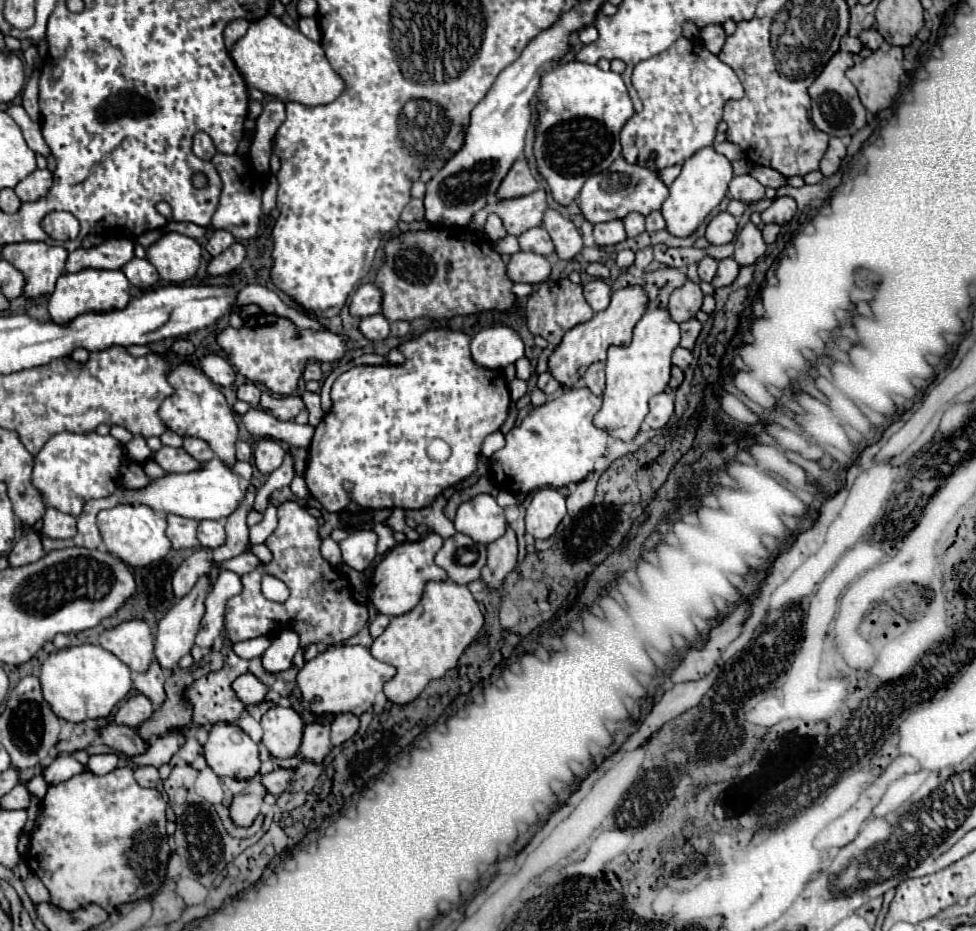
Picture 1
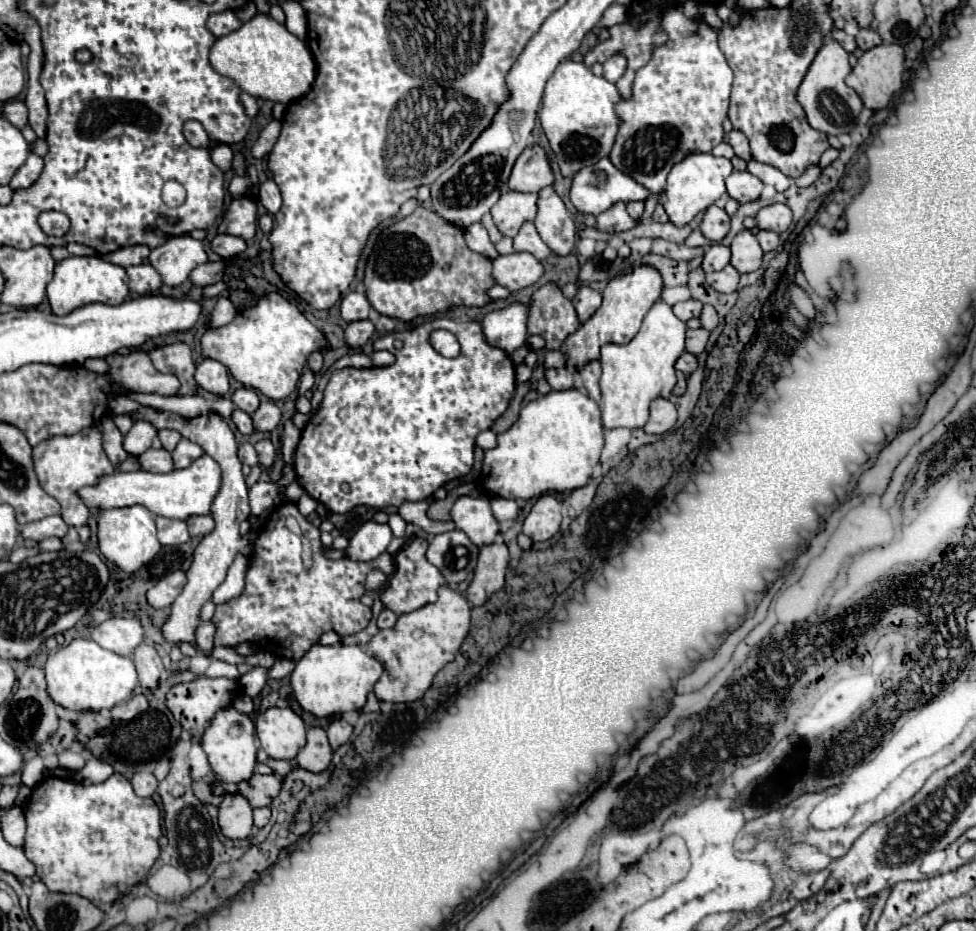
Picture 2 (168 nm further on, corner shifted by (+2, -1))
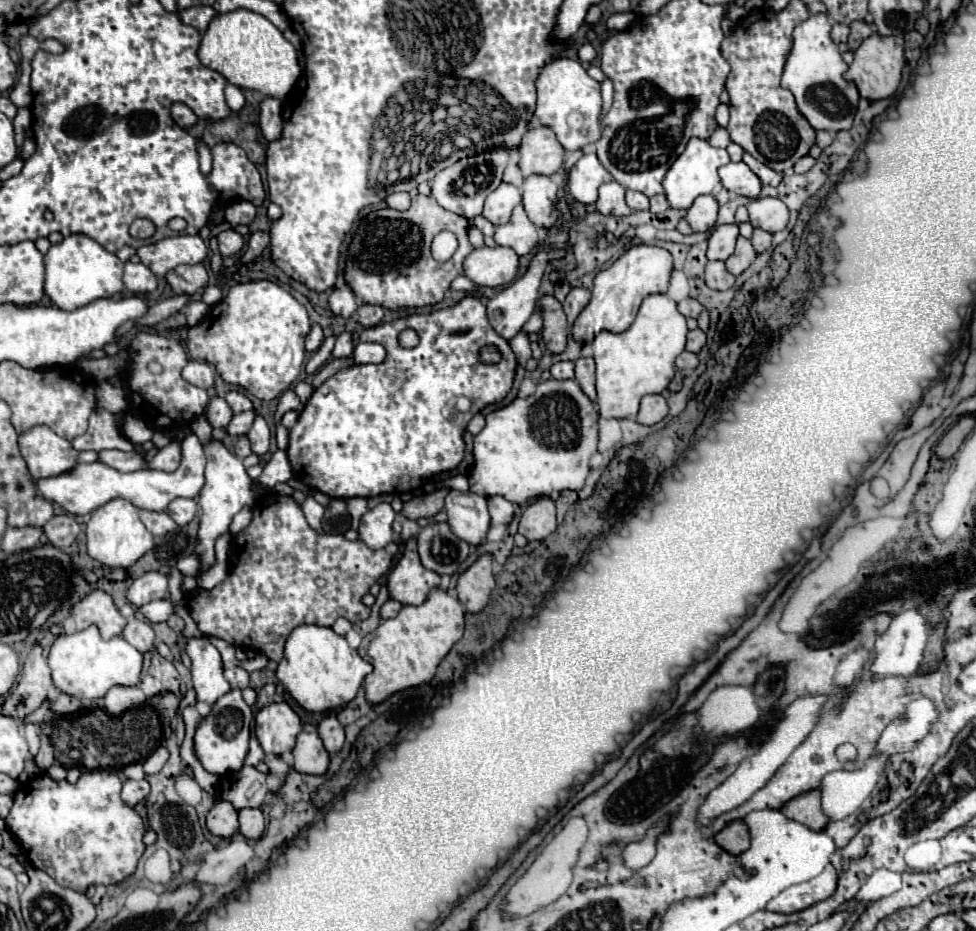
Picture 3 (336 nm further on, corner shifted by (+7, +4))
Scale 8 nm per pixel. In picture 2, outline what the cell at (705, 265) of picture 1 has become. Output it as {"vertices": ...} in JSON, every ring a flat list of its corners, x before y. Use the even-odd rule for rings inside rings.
{"vertices":[[711,243,705,251,705,259,703,259,703,271,711,273,711,271,719,271,725,265,729,265,731,261,731,251,729,247,721,245,721,243]]}

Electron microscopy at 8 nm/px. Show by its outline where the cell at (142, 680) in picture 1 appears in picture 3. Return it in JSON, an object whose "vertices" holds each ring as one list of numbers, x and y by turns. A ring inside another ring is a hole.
{"vertices":[[128,618,128,624,126,624,126,630,122,632,122,636,128,644,132,644,142,654,152,652,152,648,154,648,154,630,148,622]]}

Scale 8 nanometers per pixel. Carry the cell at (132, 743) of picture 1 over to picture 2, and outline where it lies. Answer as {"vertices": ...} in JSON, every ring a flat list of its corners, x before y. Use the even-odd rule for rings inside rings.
{"vertices":[[83,711,83,713,79,713,79,717,75,721,77,731,81,735,85,735,85,737,93,737,97,731,101,731,101,729,105,729,109,725,111,725,111,719,103,717,97,711]]}

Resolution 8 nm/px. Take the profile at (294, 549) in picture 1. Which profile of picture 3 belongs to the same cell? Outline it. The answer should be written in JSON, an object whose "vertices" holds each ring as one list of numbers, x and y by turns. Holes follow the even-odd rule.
{"vertices":[[266,494,266,498,260,504,262,506,258,508,252,506,254,518,250,526,244,528,240,534,236,534,232,540,232,564,226,580,220,582,210,592,196,590,194,594,188,594,188,610,202,634,216,636,244,648,260,650,270,660,280,662,284,658,286,638,294,628,302,624,332,626,336,618,346,618,350,622,356,622,358,618,366,620,370,612,358,612,358,600,362,600,362,596,370,590,370,586,378,582,378,578,382,578,384,572,390,570,398,546,390,542,382,550,370,550,360,540,350,542,340,534,338,536,318,534,308,526,300,506,290,496],[274,518,280,518,280,526,274,524],[316,578,326,580,326,584,318,588],[342,586,346,586,346,592,338,592,342,590]]}

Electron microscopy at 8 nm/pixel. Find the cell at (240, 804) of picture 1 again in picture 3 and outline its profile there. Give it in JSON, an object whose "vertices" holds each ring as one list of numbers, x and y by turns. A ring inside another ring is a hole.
{"vertices":[[218,798,206,816,206,826,214,836,230,838,240,828,238,810,232,806,232,802]]}

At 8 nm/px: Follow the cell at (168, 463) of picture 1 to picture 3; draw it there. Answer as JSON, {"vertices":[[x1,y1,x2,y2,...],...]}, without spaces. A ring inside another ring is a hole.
{"vertices":[[134,446,132,452,120,452,120,450,102,450,100,452,100,462,122,470,122,472,134,472,134,470,142,470,146,468,146,460,140,452,138,446]]}

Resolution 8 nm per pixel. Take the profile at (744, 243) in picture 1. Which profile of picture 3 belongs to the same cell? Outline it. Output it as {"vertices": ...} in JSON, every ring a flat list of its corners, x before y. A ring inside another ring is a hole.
{"vertices":[[738,236,736,250,734,250,734,254,726,260,726,268,728,268,734,276,738,276,738,274,742,274,754,260,756,260,756,250,752,248,750,240]]}

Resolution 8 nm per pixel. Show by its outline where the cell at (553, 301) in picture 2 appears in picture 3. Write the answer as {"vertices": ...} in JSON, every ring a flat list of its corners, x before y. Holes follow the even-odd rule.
{"vertices":[[544,294,544,296,538,298,536,308,540,310,542,322,544,322,542,340,546,344,546,350,552,352,552,354,560,354,566,348,566,340,568,340,568,334,570,334,562,304,554,296]]}

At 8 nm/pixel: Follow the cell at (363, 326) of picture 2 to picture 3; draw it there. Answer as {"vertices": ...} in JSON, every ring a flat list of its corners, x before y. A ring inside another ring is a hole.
{"vertices":[[344,330,344,332,336,338,336,346,334,346,334,350,332,350,332,356,344,358,344,356,350,356,352,350,354,350,352,332,350,332,350,330]]}

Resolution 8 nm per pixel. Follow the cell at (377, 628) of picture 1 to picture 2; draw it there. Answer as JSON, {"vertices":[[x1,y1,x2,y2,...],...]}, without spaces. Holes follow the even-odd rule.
{"vertices":[[383,609,381,615,377,617,377,625,379,625,379,629,389,629,389,627,395,625,395,621,397,621,397,613,393,613,391,609]]}

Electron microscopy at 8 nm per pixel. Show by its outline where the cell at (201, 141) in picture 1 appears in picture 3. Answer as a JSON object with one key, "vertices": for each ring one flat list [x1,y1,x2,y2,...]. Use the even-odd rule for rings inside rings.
{"vertices":[[174,104,172,106,172,118,180,128,190,128,198,122,196,114,186,104]]}

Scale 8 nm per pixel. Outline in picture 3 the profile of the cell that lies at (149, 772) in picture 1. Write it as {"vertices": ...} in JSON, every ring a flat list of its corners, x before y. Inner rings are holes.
{"vertices":[[142,778,142,780,124,780,124,788,122,788,122,800,130,806,136,806,140,800,144,800,150,792,150,784]]}

